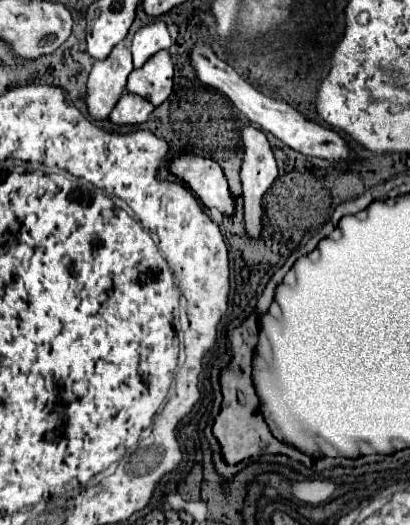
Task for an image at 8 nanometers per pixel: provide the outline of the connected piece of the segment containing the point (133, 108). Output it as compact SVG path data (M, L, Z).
M123 93L121 99L115 103L109 119L115 125L137 125L137 123L145 123L153 109L155 107L147 99L141 99L139 95Z

